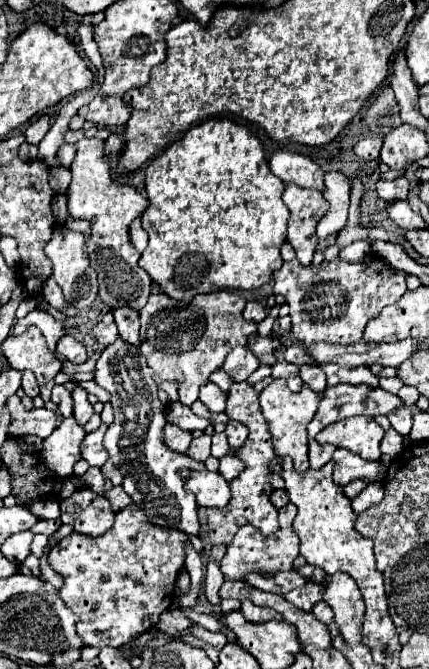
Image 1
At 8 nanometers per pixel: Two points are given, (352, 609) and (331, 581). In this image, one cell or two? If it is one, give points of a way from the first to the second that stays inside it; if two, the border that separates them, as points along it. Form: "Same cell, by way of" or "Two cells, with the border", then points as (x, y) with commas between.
Same cell, by way of (336, 598)

